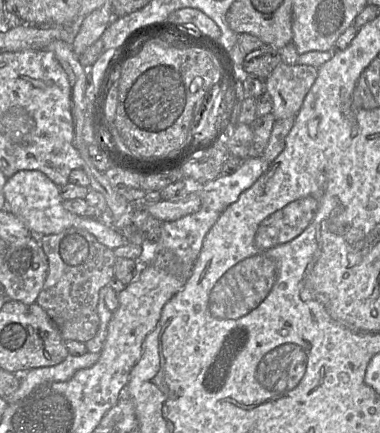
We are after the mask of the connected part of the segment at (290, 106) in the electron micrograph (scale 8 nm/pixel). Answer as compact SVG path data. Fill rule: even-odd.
M280 62L266 79L272 99L271 113L276 120L295 117L312 87L318 69L312 65L289 65Z

